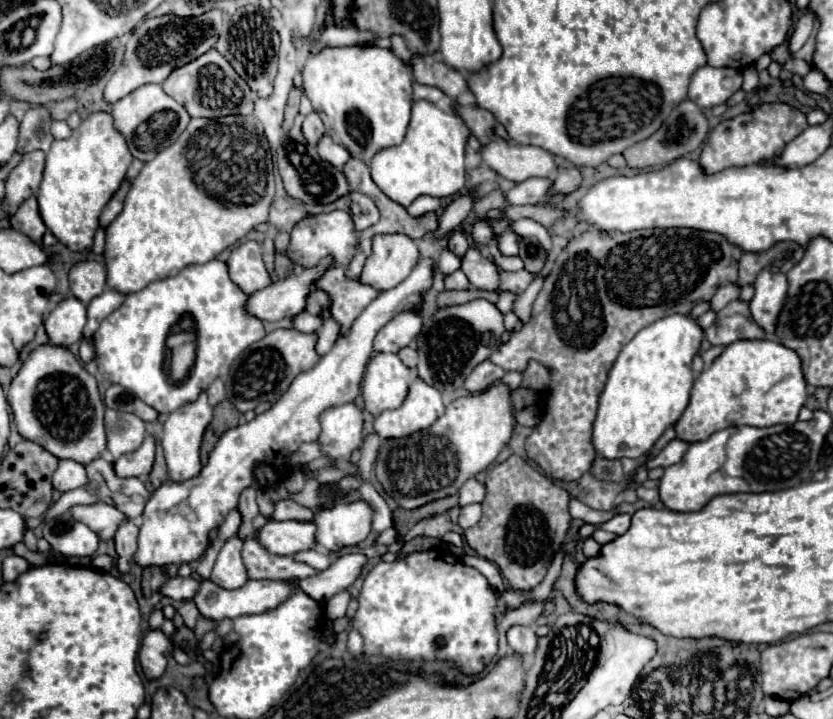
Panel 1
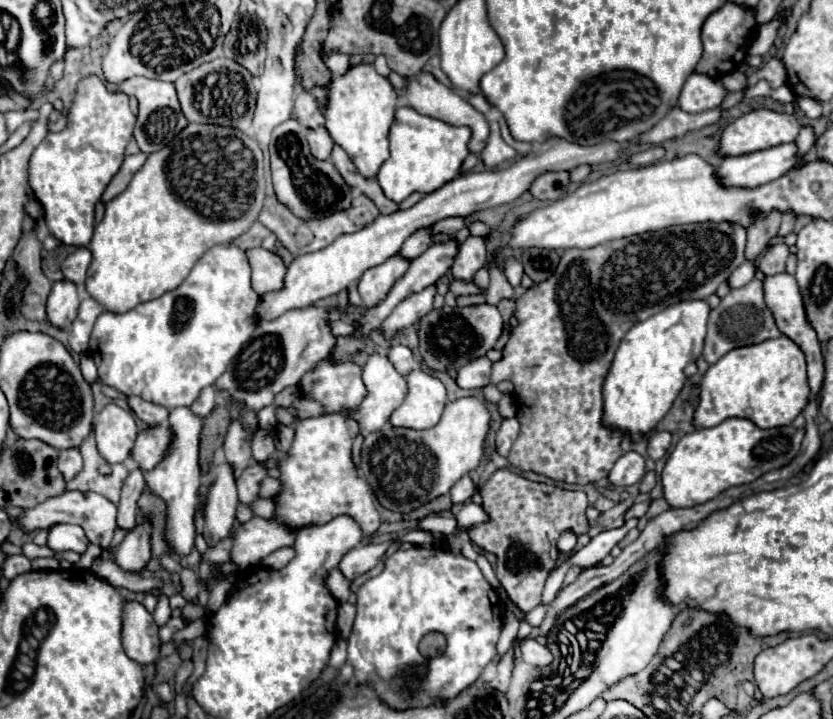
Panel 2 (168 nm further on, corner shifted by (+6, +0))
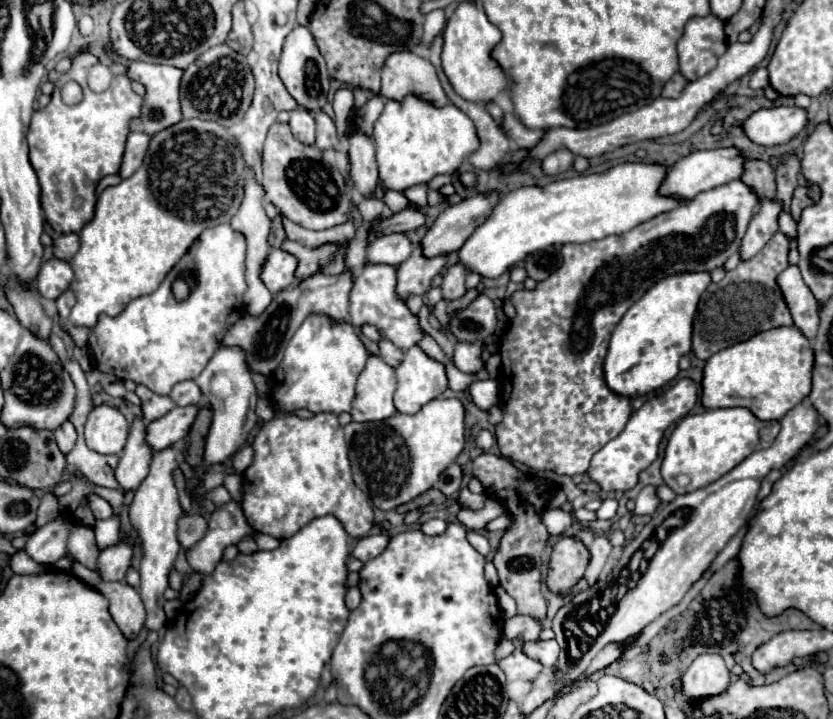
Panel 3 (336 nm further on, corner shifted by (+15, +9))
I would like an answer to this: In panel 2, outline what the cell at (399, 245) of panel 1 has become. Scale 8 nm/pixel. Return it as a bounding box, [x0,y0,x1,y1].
[359,254,409,308]

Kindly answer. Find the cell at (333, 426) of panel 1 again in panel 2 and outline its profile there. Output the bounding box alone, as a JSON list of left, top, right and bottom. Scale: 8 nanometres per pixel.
[271,414,381,538]

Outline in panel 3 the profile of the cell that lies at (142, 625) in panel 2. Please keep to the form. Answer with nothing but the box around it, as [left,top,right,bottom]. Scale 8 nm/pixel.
[72,563,146,639]

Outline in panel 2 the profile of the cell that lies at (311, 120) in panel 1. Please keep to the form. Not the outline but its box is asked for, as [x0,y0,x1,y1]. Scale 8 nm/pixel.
[295,86,325,128]

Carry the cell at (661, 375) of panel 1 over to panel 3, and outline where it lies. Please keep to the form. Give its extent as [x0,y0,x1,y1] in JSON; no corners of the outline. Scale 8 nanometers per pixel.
[604,273,710,397]

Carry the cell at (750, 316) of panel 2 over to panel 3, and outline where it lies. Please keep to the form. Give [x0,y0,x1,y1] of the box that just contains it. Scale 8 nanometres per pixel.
[692,233,792,359]

